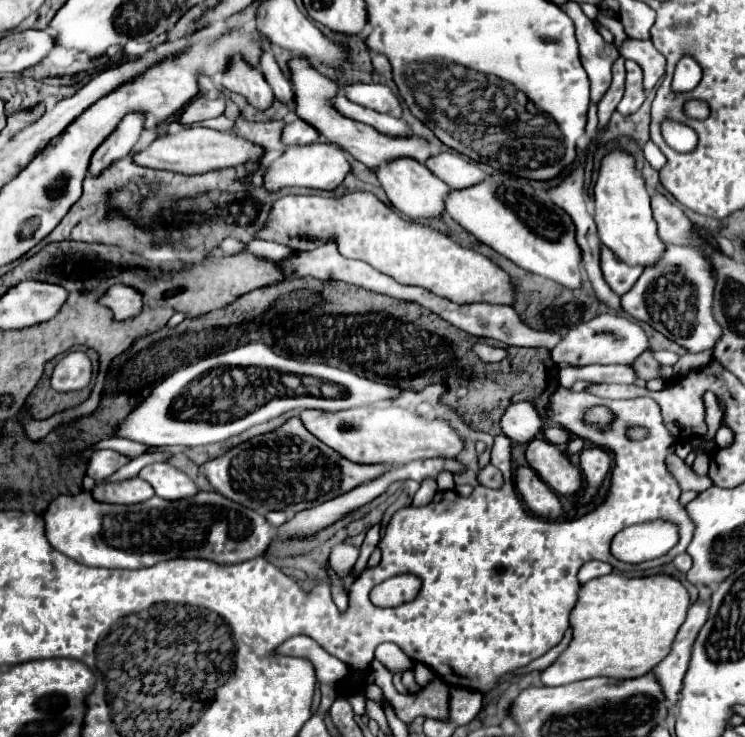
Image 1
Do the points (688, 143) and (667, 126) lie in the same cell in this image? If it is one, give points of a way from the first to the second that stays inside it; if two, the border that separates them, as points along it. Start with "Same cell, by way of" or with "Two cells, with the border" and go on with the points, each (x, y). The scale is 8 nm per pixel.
Same cell, by way of (677, 137)

